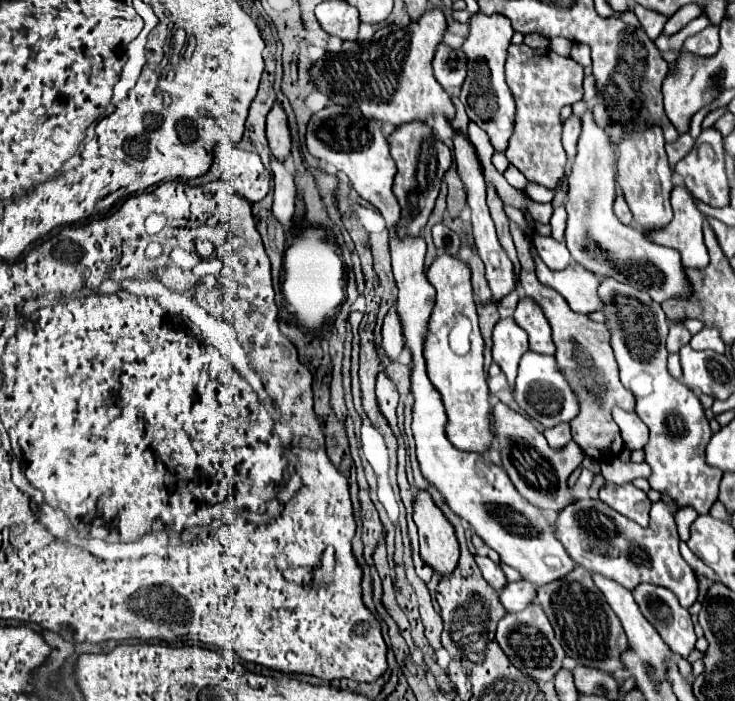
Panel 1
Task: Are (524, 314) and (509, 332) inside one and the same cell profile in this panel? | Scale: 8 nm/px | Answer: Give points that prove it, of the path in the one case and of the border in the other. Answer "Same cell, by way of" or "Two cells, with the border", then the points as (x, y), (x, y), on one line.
Two cells, with the border (512, 316), (513, 319), (515, 319), (515, 321), (517, 322), (517, 325), (519, 327), (522, 327), (527, 332), (529, 350)

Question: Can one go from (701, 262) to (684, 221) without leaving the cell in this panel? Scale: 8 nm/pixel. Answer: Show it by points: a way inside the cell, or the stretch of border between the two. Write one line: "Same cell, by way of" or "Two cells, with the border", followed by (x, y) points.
Same cell, by way of (690, 242)

